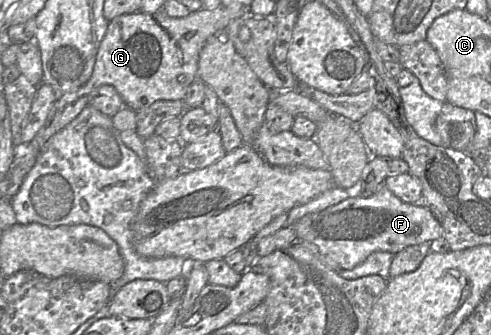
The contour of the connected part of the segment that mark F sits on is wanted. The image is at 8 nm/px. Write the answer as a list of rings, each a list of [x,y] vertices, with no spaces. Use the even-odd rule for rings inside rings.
[[[385,184],[370,197],[349,196],[325,210],[305,215],[294,225],[297,236],[304,245],[329,268],[351,270],[364,262],[370,254],[385,251],[396,254],[408,246],[429,244],[442,237],[442,226],[434,214],[422,203],[410,204],[397,198]]]

